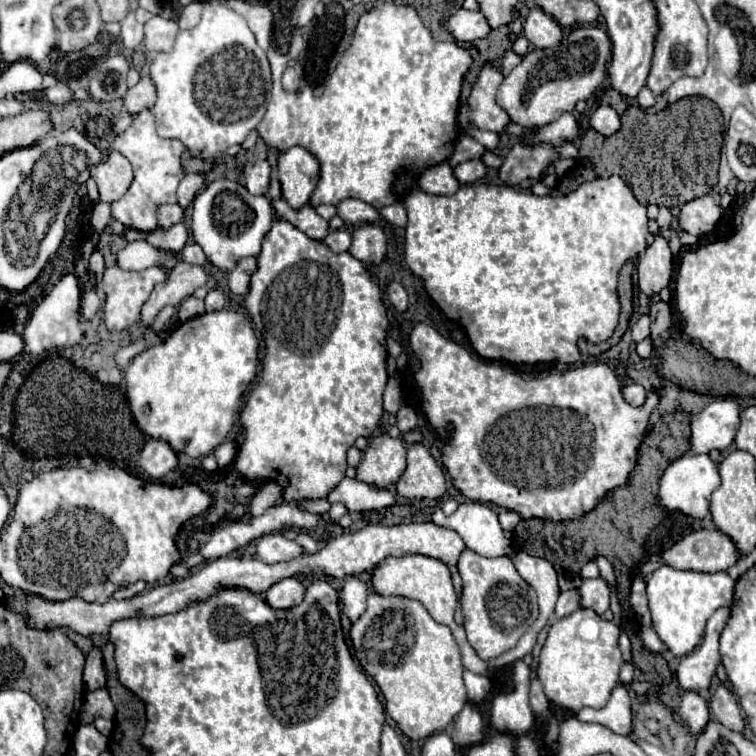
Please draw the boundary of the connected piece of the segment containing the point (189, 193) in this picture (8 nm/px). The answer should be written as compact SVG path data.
M187 174L183 178L183 182L179 184L179 190L177 190L177 198L179 198L179 204L183 208L187 208L191 204L191 200L195 198L195 194L203 186L203 182L205 182L203 174Z

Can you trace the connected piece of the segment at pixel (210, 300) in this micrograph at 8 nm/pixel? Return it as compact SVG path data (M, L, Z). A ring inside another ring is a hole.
M221 288L209 292L207 298L205 298L205 308L207 308L207 312L217 312L217 310L225 308L225 304L227 304L227 298L225 298L225 294L223 294Z

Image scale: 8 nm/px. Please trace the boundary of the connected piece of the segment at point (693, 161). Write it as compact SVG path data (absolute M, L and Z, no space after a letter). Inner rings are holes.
M691 96L671 104L671 128L663 128L663 110L647 114L639 106L631 104L621 112L621 122L621 130L613 136L601 136L595 130L587 130L579 136L579 154L581 158L593 158L595 168L577 166L569 170L565 192L573 192L583 182L617 174L631 186L639 204L673 208L711 192L717 184L723 116L715 102Z

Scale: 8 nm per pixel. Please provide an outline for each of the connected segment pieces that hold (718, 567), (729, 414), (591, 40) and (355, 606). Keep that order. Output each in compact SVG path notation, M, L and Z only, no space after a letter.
M715 528L691 532L661 552L661 562L675 570L723 572L737 560L739 554L731 538Z
M715 400L699 414L693 414L691 422L691 450L707 454L709 450L725 450L739 428L739 404L735 400Z
M577 26L573 28L563 40L561 44L553 46L553 48L547 48L547 52L543 48L535 48L535 50L529 50L521 64L517 64L509 76L503 80L503 84L499 86L499 92L497 92L497 102L499 106L503 106L509 114L511 114L511 120L515 124L521 124L525 128L537 128L537 126L545 126L545 124L551 124L553 120L557 120L561 114L565 112L573 112L575 104L579 100L589 100L595 90L601 86L601 82L605 80L605 74L607 74L607 58L611 54L611 42L609 42L609 36L605 30L597 28L597 26Z
M347 576L341 586L341 602L343 602L343 612L349 616L351 622L363 614L367 608L367 596L369 596L369 586L357 578L357 576Z

